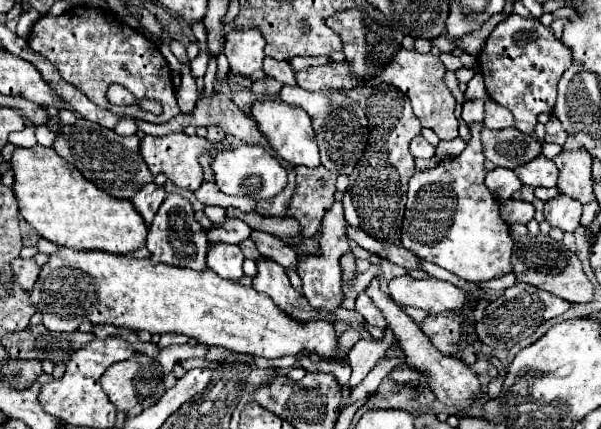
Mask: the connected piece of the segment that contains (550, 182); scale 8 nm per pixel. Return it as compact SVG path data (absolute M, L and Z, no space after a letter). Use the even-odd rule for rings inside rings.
M539 155L533 161L515 167L513 171L521 183L531 185L531 187L555 187L557 177L559 177L555 163L547 159L545 155Z

